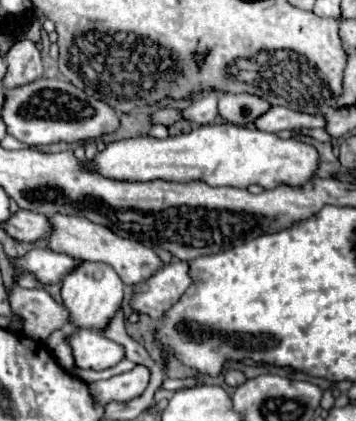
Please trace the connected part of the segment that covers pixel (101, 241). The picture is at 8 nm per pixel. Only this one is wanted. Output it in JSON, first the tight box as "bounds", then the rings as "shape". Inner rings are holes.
{"bounds":[46,213,162,285],"shape":[[[54,213],[48,217],[48,221],[50,221],[52,231],[50,231],[46,243],[52,251],[62,251],[66,255],[82,255],[82,259],[86,259],[86,261],[108,263],[126,285],[138,285],[138,283],[142,283],[142,279],[150,279],[150,275],[154,275],[154,271],[158,271],[158,267],[162,267],[160,257],[150,247],[146,247],[138,241],[132,241],[132,239],[118,237],[108,227],[92,223],[86,217]]]}

